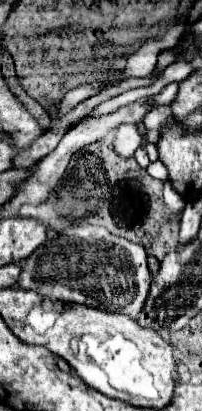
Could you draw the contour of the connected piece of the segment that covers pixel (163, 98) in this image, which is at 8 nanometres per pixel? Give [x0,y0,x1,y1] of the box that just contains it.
[150,82,180,106]

